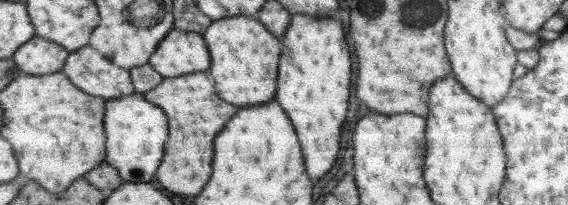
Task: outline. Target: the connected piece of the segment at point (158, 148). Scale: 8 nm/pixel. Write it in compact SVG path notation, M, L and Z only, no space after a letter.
M136 91L132 95L106 100L105 107L104 161L117 168L124 183L150 183L165 153L165 139L168 138L167 115L159 105L147 101L145 94Z

